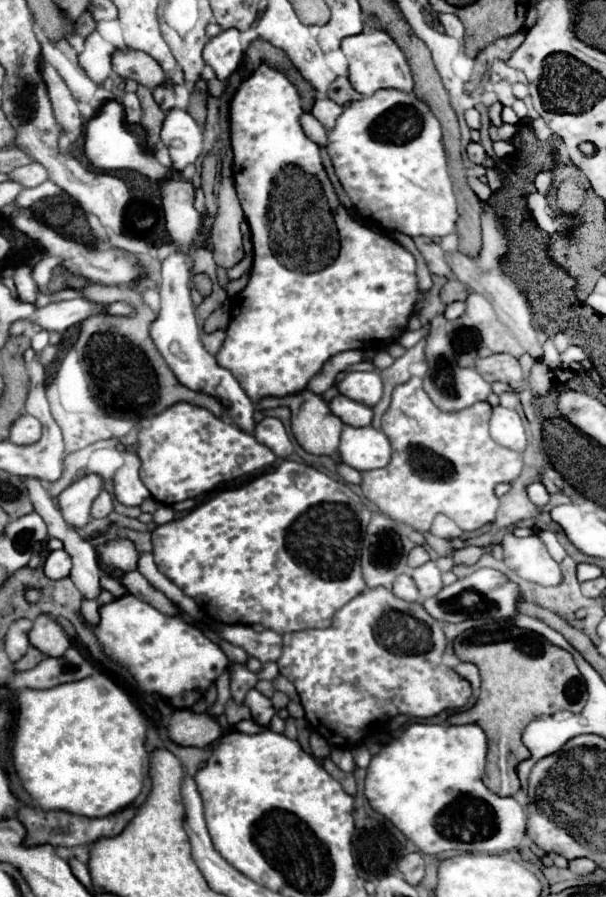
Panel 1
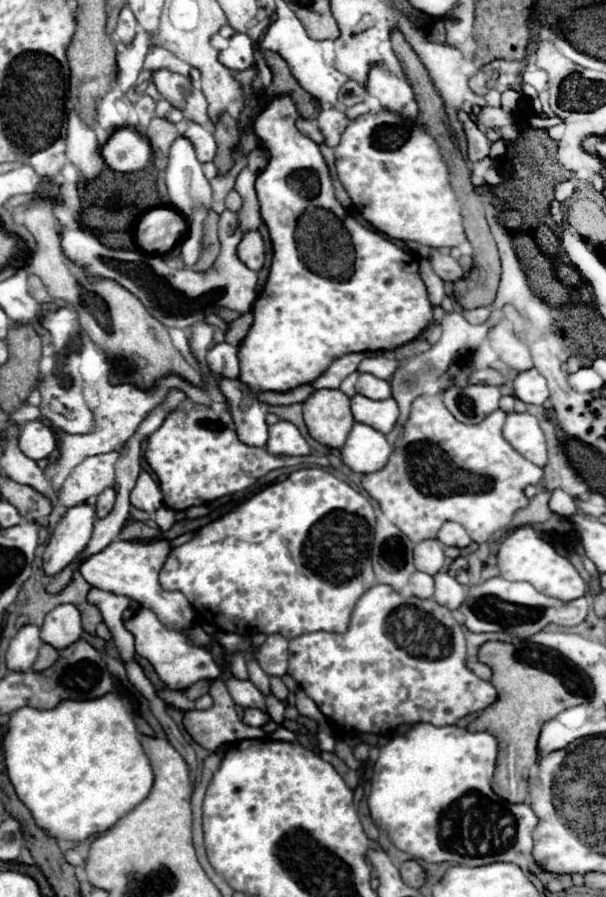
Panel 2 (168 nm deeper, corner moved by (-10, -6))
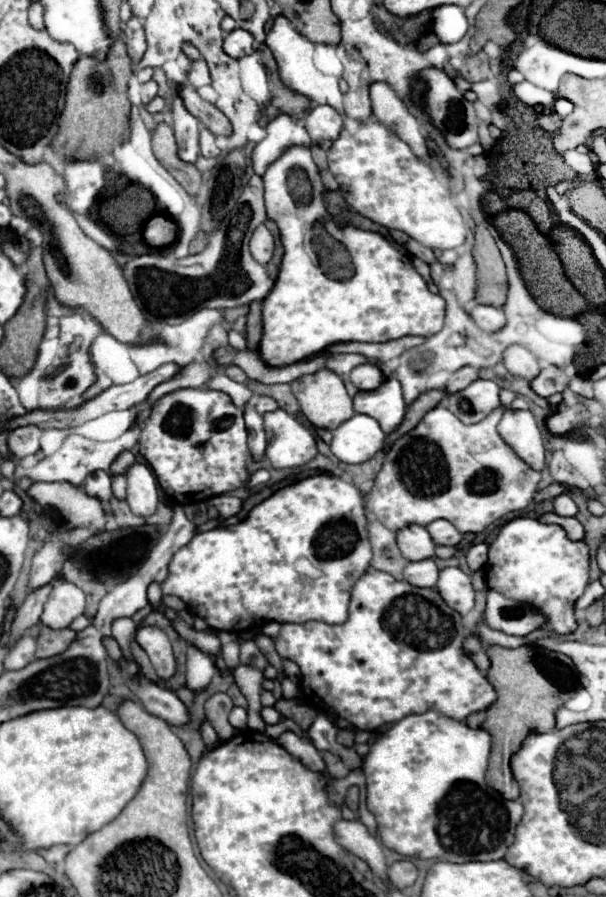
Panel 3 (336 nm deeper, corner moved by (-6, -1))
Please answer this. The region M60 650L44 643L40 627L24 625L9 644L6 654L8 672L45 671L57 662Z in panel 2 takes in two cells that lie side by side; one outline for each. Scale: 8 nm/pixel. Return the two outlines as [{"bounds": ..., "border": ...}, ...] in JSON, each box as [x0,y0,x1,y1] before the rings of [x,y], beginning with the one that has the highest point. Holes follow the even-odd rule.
[{"bounds":[6,625,43,672],"border":[[[24,625],[21,630],[18,630],[10,642],[6,654],[8,672],[32,670],[43,642],[40,627],[36,627],[36,625]]]},{"bounds":[32,643,60,672],"border":[[[49,643],[41,644],[41,648],[38,653],[38,657],[33,664],[32,671],[40,672],[49,669],[57,662],[57,659],[60,655],[60,650],[55,649],[53,645]]]}]

